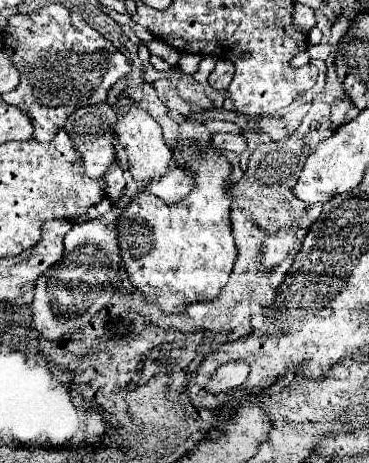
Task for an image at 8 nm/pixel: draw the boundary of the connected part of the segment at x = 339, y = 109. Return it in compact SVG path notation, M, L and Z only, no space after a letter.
M345 99L343 103L335 103L335 105L333 105L333 109L331 109L331 119L333 119L333 123L335 123L337 127L345 123L345 115L347 115L347 111L349 111L349 105L351 105L349 99Z

